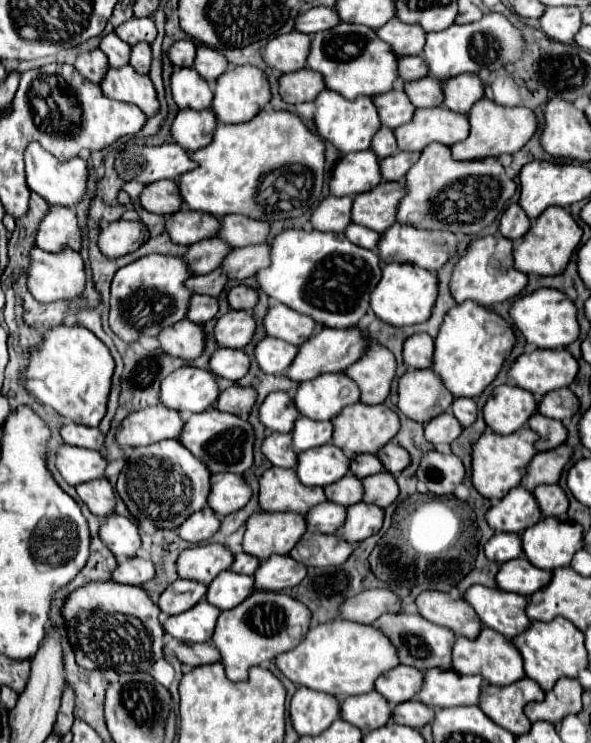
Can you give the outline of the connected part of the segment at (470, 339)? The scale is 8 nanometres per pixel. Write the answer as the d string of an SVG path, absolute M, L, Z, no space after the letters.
M464 302L450 310L440 326L440 332L434 340L434 362L432 370L440 376L442 384L458 398L476 398L484 388L496 378L498 370L504 364L504 354L514 346L512 328L492 310L476 304Z

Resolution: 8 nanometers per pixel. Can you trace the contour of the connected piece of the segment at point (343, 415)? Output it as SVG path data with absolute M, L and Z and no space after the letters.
M362 402L346 406L346 410L342 410L338 416L332 418L332 424L334 424L332 442L346 454L376 454L384 444L388 444L396 436L400 428L398 416L388 406L384 404L368 406Z

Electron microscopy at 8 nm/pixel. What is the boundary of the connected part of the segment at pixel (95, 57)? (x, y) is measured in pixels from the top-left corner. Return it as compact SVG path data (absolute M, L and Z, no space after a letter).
M96 48L96 50L92 50L92 52L82 52L82 54L78 54L74 66L76 66L76 70L78 70L84 78L88 78L90 82L100 84L102 76L104 76L106 70L108 70L108 58L106 58L106 54L104 54L100 48Z

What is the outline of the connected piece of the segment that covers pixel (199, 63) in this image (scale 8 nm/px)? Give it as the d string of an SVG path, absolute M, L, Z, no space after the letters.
M198 46L196 50L196 60L194 60L194 68L198 70L198 74L208 82L208 84L214 84L216 78L228 68L228 62L226 58L216 52L214 48L208 48L208 46Z

